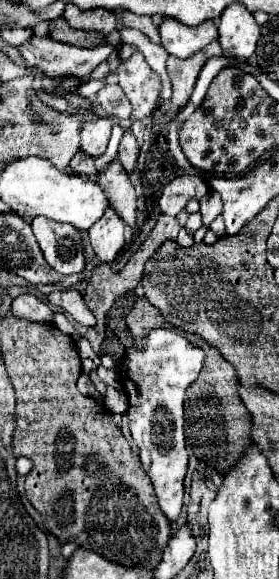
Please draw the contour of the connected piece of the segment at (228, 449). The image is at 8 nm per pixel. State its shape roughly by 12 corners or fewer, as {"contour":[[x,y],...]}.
{"contour":[[207,340],[185,396],[185,436],[217,472],[251,438],[233,366]]}

